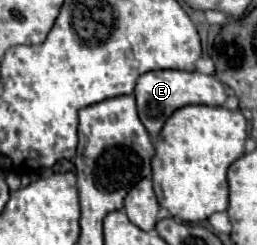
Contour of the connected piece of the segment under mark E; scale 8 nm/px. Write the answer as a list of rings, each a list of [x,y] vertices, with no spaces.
[[[149,71],[143,73],[137,79],[135,85],[135,99],[137,99],[137,109],[139,109],[139,119],[149,131],[149,135],[155,139],[165,125],[165,121],[171,117],[173,111],[185,105],[223,105],[227,95],[223,83],[213,77],[213,75],[203,75],[199,71]]]

